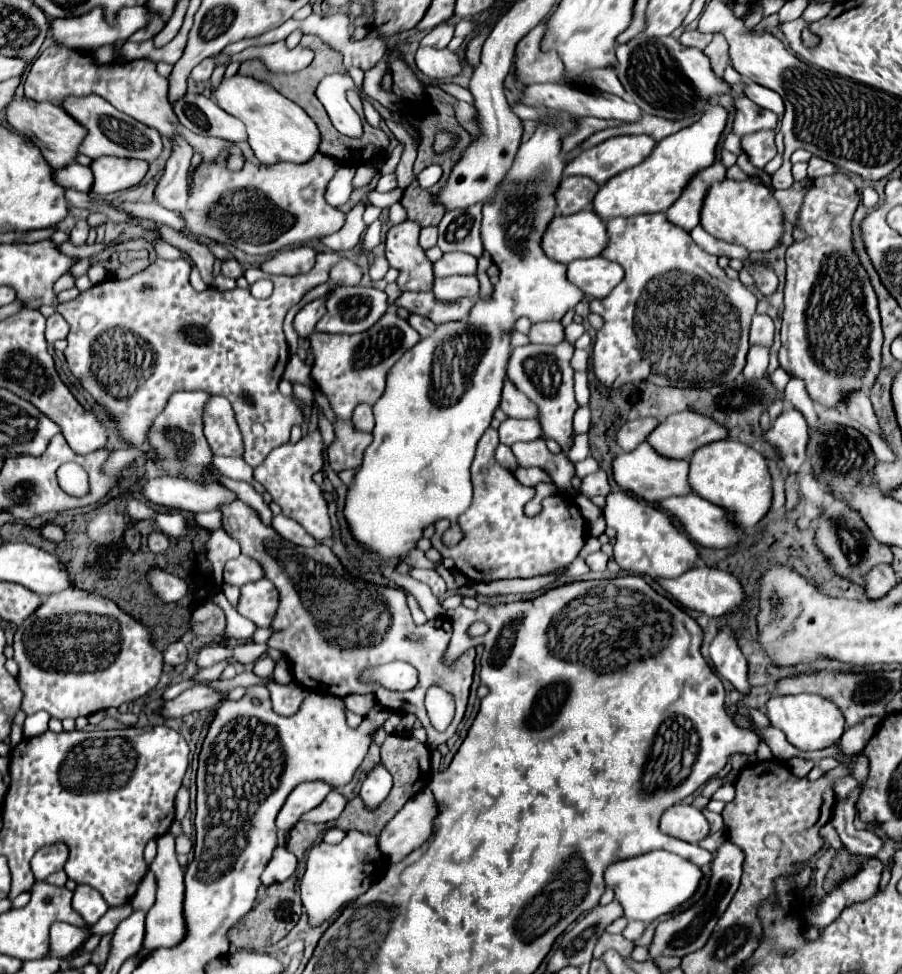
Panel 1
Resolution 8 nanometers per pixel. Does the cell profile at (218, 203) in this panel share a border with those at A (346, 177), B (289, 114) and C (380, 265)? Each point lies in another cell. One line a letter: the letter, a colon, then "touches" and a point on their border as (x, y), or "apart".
A: touches (326, 188)
B: touches (288, 161)
C: apart

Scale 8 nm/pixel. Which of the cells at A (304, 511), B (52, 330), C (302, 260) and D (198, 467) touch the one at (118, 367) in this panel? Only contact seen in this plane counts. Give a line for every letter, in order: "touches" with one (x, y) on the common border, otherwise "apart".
A: touches (269, 453)
B: touches (66, 321)
C: touches (289, 276)
D: touches (168, 402)

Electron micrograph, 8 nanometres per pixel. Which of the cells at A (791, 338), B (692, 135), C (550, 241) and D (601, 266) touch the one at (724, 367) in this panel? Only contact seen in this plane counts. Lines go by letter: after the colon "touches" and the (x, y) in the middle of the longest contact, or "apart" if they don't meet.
A: apart
B: touches (635, 214)
C: touches (608, 238)
D: touches (620, 282)

